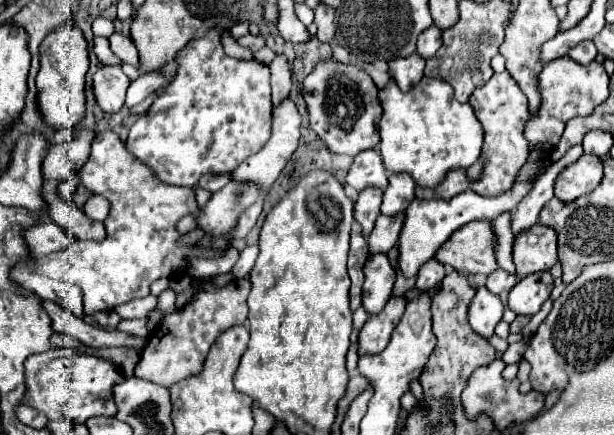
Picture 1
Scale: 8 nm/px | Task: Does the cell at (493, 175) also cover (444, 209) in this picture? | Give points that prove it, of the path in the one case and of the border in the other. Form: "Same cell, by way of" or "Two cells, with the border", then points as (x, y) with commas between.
Two cells, with the border (436, 196), (449, 200), (466, 190), (474, 190), (474, 192), (485, 197), (497, 197), (497, 195), (510, 190), (515, 181)

